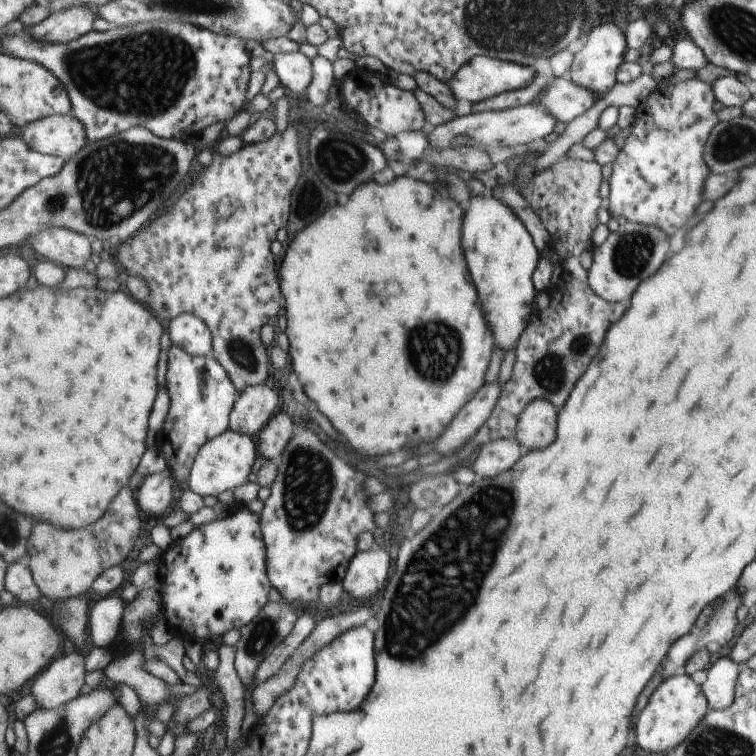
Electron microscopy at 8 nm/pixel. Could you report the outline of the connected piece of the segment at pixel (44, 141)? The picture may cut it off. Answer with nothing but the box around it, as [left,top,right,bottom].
[17,115,88,160]

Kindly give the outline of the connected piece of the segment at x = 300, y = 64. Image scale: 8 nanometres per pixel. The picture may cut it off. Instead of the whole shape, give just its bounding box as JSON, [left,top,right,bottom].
[272,51,313,92]

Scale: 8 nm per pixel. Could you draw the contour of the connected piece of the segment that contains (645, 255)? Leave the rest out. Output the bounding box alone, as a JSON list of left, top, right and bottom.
[586,221,669,303]

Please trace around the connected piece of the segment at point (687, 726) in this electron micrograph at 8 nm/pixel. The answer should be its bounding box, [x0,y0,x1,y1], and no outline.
[633,671,709,754]

